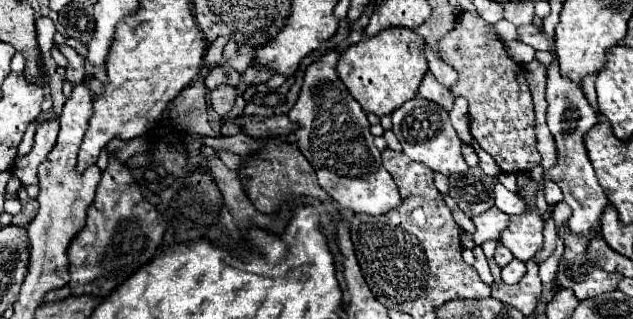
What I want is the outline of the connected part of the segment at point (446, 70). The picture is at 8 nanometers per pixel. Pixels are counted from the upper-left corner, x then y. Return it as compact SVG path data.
M429 45L425 47L425 55L429 59L429 71L435 75L435 79L439 83L443 83L445 87L451 87L457 81L457 71L451 65L447 65L445 61L441 61L439 57L435 57L435 53L431 51Z

